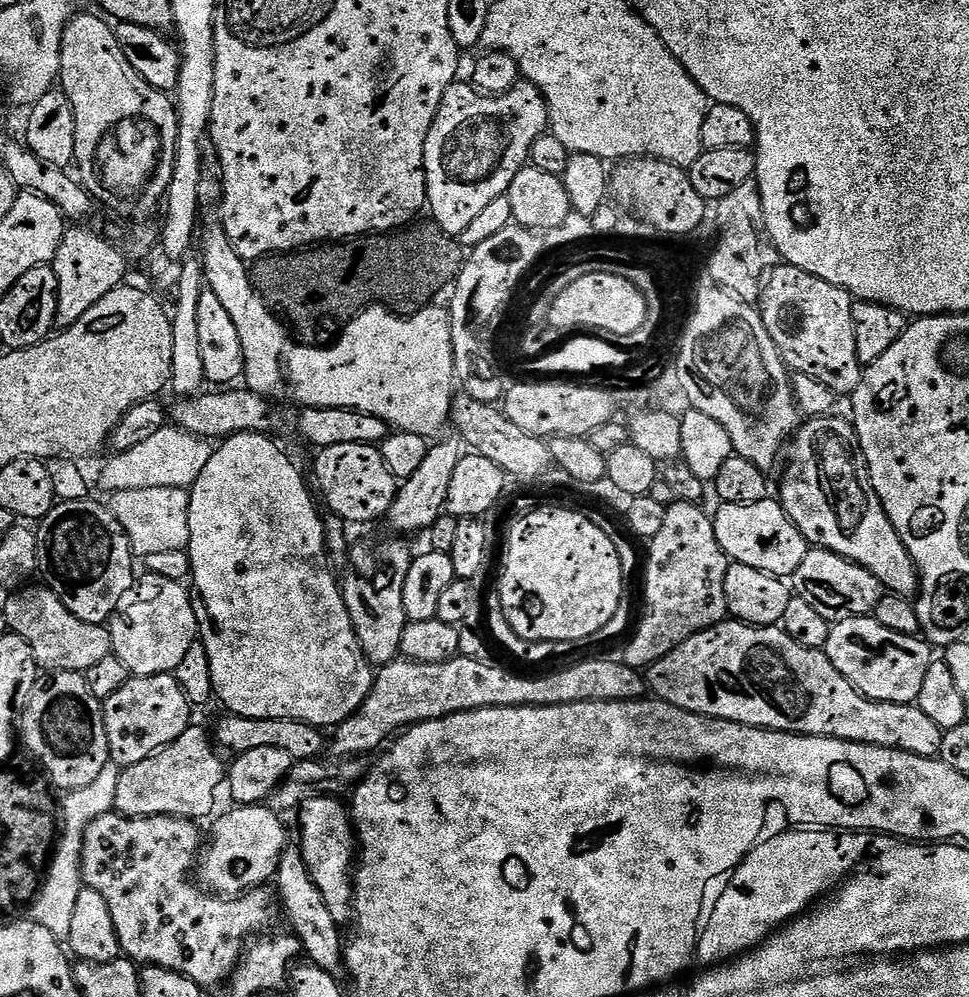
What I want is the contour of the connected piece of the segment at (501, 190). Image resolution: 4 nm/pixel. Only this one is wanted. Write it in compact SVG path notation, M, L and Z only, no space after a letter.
M457 82L451 84L446 90L446 94L442 94L442 106L438 106L438 114L434 118L434 122L430 126L430 134L426 138L426 146L424 147L424 180L428 184L428 198L426 201L427 211L432 211L431 219L442 229L447 236L458 238L462 234L462 230L466 230L466 226L470 226L472 219L487 206L489 202L494 202L494 198L505 195L510 186L510 182L514 182L514 178L529 163L528 155L534 146L534 142L539 136L545 135L548 123L548 103L544 100L544 95L530 83L521 82L515 84L506 94L501 96L490 96L481 94L472 87L468 82Z

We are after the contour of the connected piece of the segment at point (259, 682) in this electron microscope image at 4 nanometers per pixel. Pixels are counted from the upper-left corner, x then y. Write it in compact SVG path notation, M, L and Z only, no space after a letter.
M240 432L237 436L227 437L221 448L213 451L210 462L206 462L206 470L192 483L188 498L188 521L190 522L190 538L187 554L191 560L190 584L194 589L192 605L196 611L198 640L206 646L210 654L210 674L215 695L220 696L227 711L234 716L246 718L290 718L303 720L305 724L321 730L338 726L352 716L370 694L374 679L373 665L364 656L362 646L352 629L352 619L344 601L344 590L341 581L320 564L320 555L326 552L326 524L320 521L320 512L304 485L304 476L296 469L296 464L272 441L271 435L263 432Z

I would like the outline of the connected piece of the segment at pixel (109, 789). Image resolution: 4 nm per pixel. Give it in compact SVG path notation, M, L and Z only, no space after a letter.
M110 762L102 766L98 778L94 778L90 786L82 786L63 797L65 800L62 800L62 833L40 890L30 905L30 911L32 911L30 919L38 926L46 926L46 930L50 930L50 934L54 934L54 938L58 941L66 942L70 938L74 906L78 903L78 894L82 887L80 863L84 850L84 835L98 818L115 809L121 771L121 765Z

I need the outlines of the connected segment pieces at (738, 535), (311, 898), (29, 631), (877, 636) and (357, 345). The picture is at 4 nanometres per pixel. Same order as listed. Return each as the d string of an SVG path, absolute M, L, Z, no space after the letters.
M769 498L753 504L721 503L719 507L714 512L716 537L729 561L754 566L754 570L769 572L781 578L791 577L798 566L802 566L810 545L784 512L783 504Z
M289 846L285 848L280 865L274 877L274 885L280 890L280 900L284 903L284 912L288 915L287 927L293 936L300 940L303 955L311 963L316 964L326 974L330 974L335 980L343 981L346 976L344 966L345 937L340 937L341 925L334 922L330 909L326 907L326 901L322 898L322 890L314 884L310 878L310 870L302 858L299 847Z
M47 586L41 588L21 587L13 591L5 602L2 614L8 619L8 627L15 635L28 643L41 669L49 668L49 673L83 672L87 673L102 658L112 655L112 633L103 624L82 622L74 618L70 610Z
M875 615L835 621L822 651L862 695L882 704L916 704L922 694L926 670L930 670L934 659L933 645L927 639L894 634L894 630L886 630L886 626L876 621Z
M373 306L364 309L359 316L356 316L346 325L338 339L331 346L299 346L293 347L286 360L286 380L296 391L296 396L301 400L301 405L310 408L348 408L350 411L364 412L366 415L373 415L374 418L382 419L393 429L419 436L435 437L435 432L440 432L444 428L444 423L449 423L452 415L452 402L457 395L456 375L456 349L452 347L452 322L447 311L444 312L437 306L429 306L421 312L414 312L411 316L399 315L383 306Z

